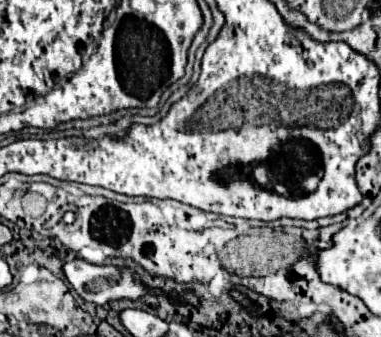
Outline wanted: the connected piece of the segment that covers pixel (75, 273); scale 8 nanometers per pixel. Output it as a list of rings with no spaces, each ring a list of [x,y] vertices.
[[[71,260],[63,264],[63,274],[73,286],[73,290],[87,302],[105,304],[109,300],[137,300],[139,296],[153,292],[147,290],[133,278],[129,268],[115,266],[95,266],[85,260]]]

